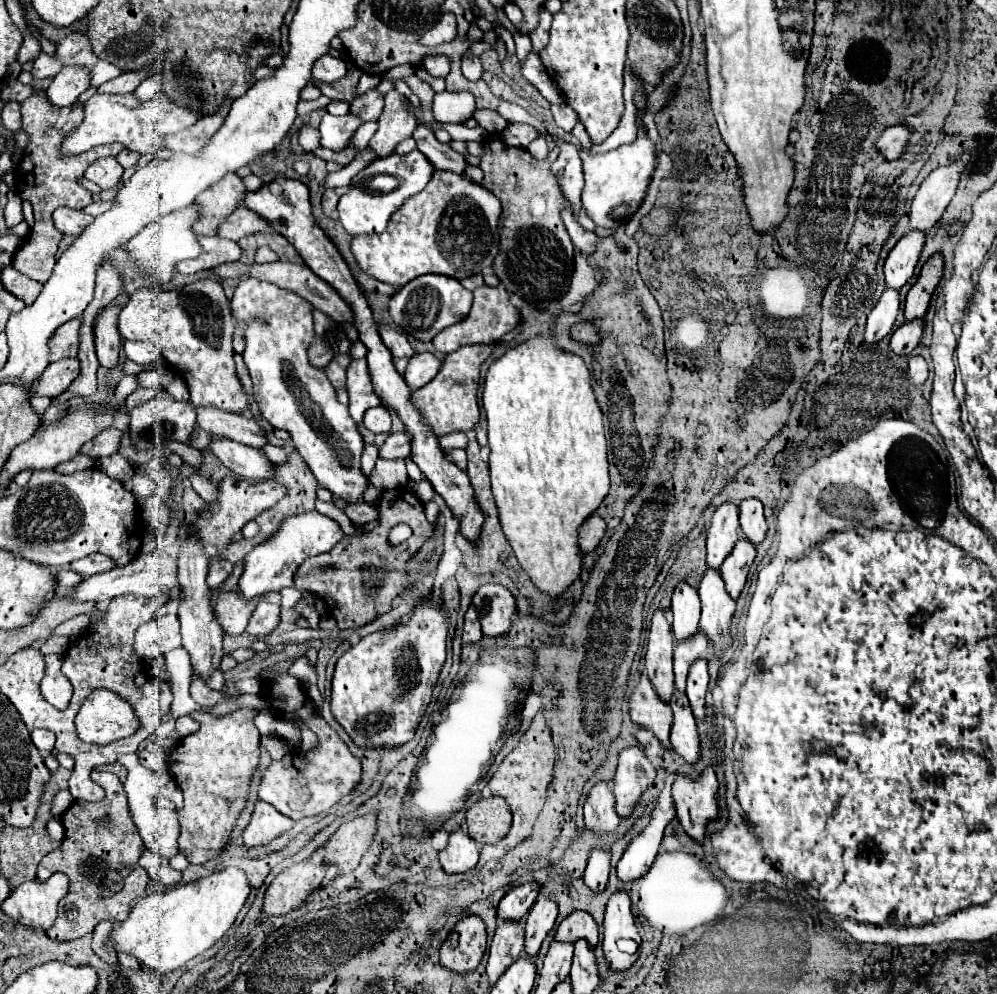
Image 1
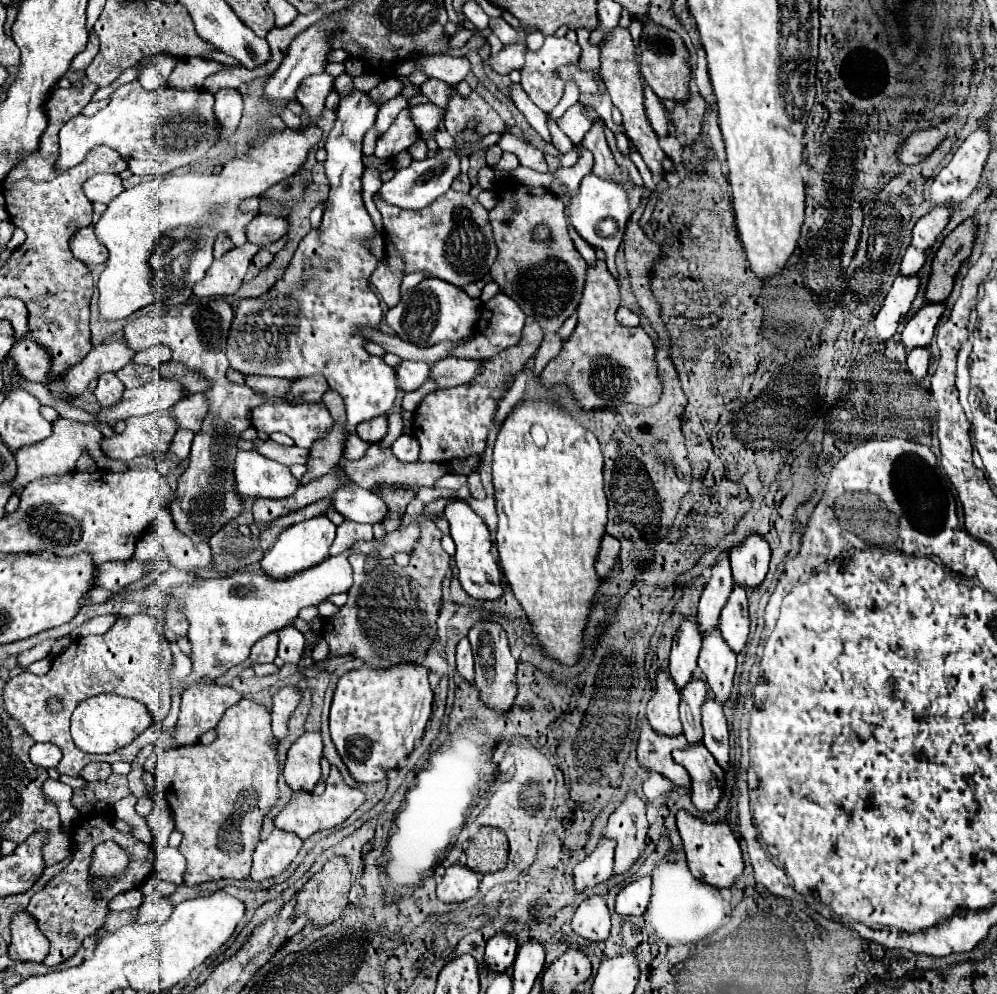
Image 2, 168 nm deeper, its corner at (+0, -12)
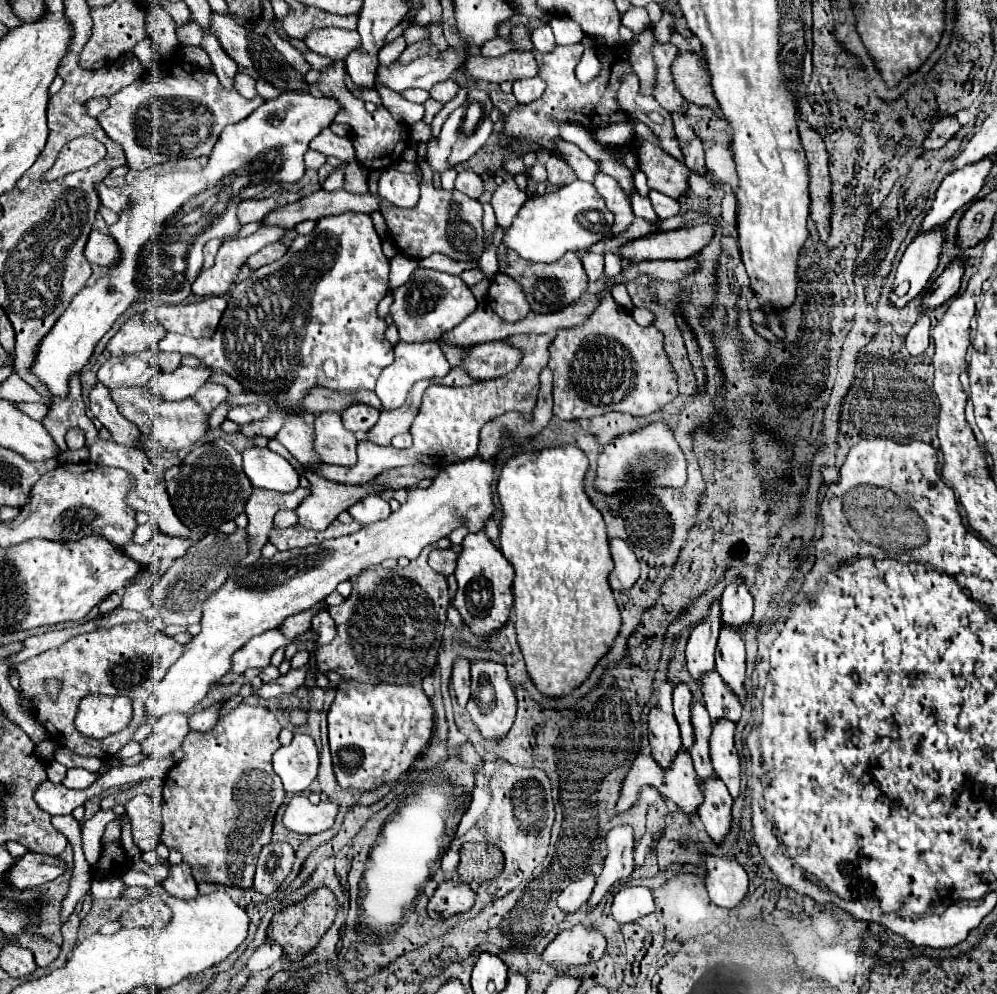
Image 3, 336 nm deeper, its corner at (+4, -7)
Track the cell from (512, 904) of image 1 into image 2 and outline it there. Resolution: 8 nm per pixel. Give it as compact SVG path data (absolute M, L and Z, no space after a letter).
M498 932L486 942L484 960L490 966L490 970L508 970L514 964L516 950L518 950L516 936Z

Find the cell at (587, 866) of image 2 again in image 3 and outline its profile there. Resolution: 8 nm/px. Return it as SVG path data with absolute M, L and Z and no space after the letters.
M588 875L584 877L582 881L574 881L570 883L558 897L558 907L564 911L564 913L574 913L578 911L590 897L592 889L596 885L596 877L594 875Z

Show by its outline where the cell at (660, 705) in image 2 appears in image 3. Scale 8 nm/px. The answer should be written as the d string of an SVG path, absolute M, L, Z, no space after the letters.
M654 707L648 715L648 733L650 733L650 747L654 761L662 769L670 769L674 757L682 747L680 729L676 725L674 715L666 715L658 707Z

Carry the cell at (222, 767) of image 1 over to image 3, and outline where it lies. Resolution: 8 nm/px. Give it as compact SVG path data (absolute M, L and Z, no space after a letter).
M240 703L210 731L186 735L182 743L186 755L164 779L162 843L182 853L196 881L252 887L258 853L270 843L274 815L286 797L272 769L280 729L276 715L266 707Z

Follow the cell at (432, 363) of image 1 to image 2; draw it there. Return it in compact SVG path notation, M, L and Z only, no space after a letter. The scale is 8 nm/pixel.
M442 358L432 366L430 380L438 388L452 388L464 382L470 382L476 376L478 362L476 360L462 360L462 358Z

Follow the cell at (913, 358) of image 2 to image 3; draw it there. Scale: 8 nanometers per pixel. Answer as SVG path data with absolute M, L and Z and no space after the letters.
M922 315L906 337L906 349L912 355L922 355L928 349L928 337L930 337L930 317Z

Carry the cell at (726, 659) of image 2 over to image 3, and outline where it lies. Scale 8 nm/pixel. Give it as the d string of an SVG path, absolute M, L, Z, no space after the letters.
M716 671L708 673L708 677L704 677L702 693L704 693L704 705L710 713L712 723L716 723L720 719L738 723L742 705L736 701L736 697L732 697L732 691L728 689L728 685L724 685L724 681L720 681Z

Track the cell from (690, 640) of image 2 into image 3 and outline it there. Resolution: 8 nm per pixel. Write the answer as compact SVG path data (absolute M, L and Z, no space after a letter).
M678 683L674 687L672 699L674 699L674 717L680 727L680 735L682 735L682 747L684 747L684 751L688 751L694 743L694 731L692 731L692 723L690 723L690 705L692 705L690 689L684 683Z

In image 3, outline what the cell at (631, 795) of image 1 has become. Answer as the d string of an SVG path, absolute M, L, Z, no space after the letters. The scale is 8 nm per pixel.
M614 827L608 837L608 857L604 861L604 869L596 881L596 887L586 901L586 909L592 911L600 899L606 895L606 891L620 879L630 877L634 871L634 837L632 837L632 827Z

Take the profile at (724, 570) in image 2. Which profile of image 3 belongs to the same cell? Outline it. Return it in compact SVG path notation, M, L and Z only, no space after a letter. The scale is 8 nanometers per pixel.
M714 601L710 615L692 629L686 645L686 669L694 681L714 671L714 651L720 633L720 603Z

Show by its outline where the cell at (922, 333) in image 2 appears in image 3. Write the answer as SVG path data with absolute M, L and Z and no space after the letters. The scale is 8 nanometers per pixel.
M962 259L950 261L950 265L944 269L944 273L926 291L924 307L934 309L934 307L942 305L944 301L948 301L950 297L954 297L956 291L960 289L962 275L964 275L964 261Z

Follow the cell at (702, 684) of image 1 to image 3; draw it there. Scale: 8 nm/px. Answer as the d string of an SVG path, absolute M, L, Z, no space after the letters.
M718 721L712 727L710 757L716 775L724 781L730 795L736 799L740 793L740 755L734 747L736 725L732 721Z

